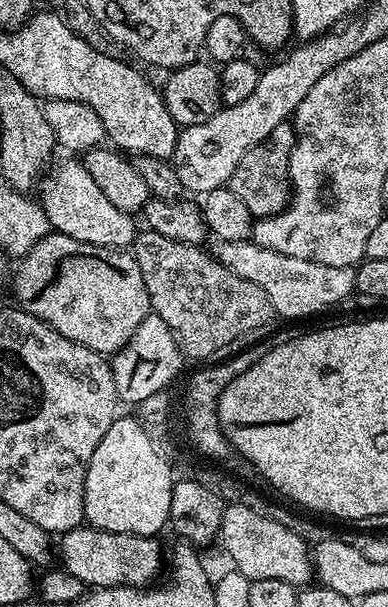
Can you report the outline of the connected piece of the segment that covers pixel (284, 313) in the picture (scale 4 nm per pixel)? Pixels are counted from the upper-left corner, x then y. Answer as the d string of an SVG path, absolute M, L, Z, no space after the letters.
M251 240L217 242L215 248L213 254L218 262L236 275L263 288L267 300L271 300L277 317L281 320L321 314L324 310L339 305L349 293L352 295L357 284L357 272L352 266L332 266L299 260L295 256L283 256L279 252L271 252L261 245L255 245Z

